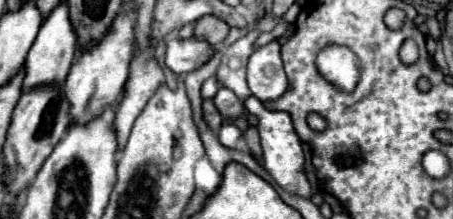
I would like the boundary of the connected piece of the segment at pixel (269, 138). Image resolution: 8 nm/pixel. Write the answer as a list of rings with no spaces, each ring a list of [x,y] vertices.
[[[250,95],[246,99],[246,109],[248,113],[256,115],[258,117],[258,133],[260,133],[260,141],[262,141],[262,165],[264,169],[268,169],[274,177],[274,181],[280,185],[280,187],[286,187],[286,185],[296,185],[298,187],[298,193],[302,197],[310,197],[310,185],[306,181],[306,175],[302,173],[304,171],[304,155],[302,155],[302,145],[300,145],[300,139],[294,131],[294,125],[292,125],[292,117],[284,111],[268,111],[262,101],[254,95]]]

